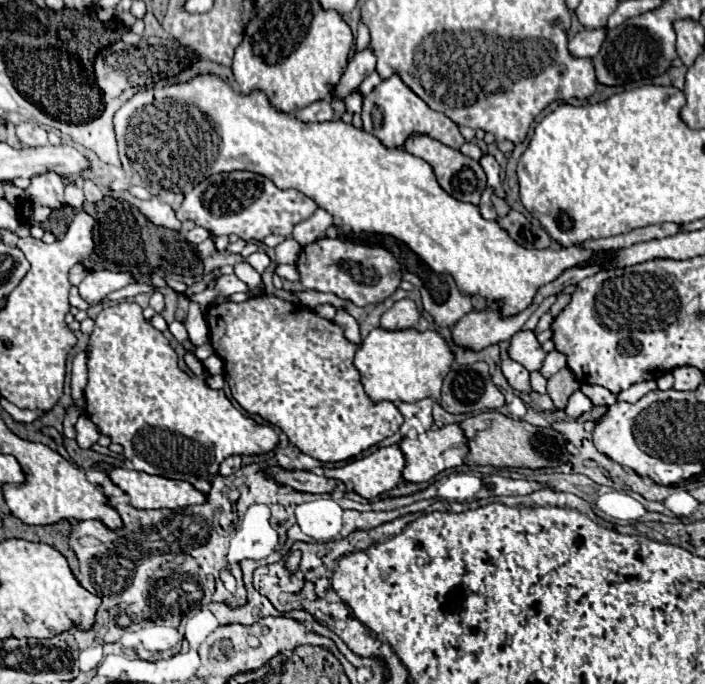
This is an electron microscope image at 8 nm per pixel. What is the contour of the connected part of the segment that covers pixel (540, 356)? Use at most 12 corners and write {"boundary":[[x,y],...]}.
{"boundary":[[534,332],[510,338],[510,358],[540,370],[546,358]]}

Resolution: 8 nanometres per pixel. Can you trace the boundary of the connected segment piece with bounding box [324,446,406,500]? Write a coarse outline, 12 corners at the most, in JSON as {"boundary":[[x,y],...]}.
{"boundary":[[398,446],[326,468],[328,478],[374,500],[402,484]]}

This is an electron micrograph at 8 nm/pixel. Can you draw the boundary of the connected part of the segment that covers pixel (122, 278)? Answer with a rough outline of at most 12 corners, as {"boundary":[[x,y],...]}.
{"boundary":[[90,272],[78,286],[82,300],[98,304],[132,284],[132,274]]}

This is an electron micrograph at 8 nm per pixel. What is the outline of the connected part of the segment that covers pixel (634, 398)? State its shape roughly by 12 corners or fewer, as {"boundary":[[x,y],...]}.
{"boundary":[[638,382],[618,394],[618,400],[638,402],[656,388],[656,382]]}

